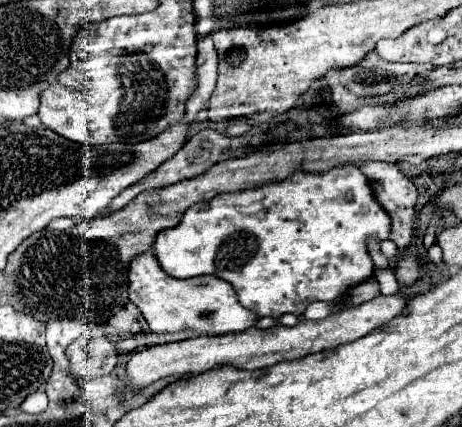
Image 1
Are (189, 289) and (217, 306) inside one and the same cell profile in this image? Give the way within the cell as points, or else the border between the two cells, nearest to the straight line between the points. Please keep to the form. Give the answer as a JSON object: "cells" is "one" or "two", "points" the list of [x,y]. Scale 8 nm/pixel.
{"cells":"one","points":[[202,302]]}

